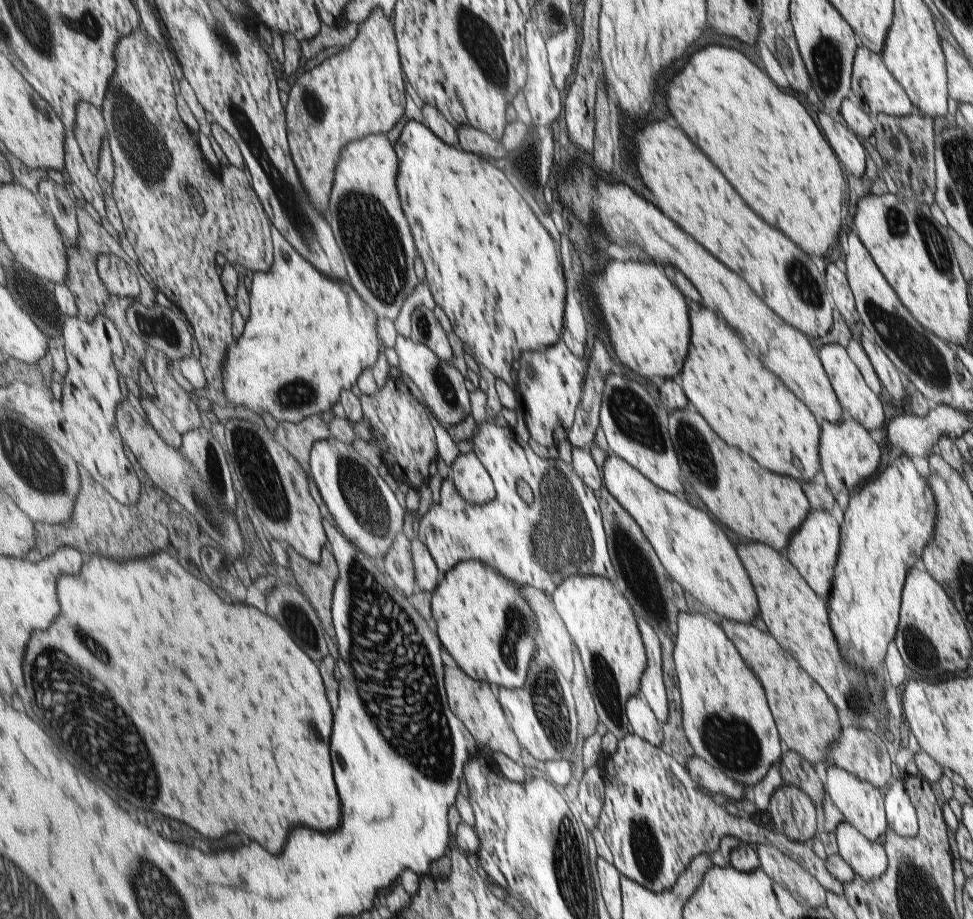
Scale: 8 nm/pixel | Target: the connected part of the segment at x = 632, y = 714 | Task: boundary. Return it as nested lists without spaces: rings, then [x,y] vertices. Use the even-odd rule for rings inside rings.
[[[634,695],[627,698],[625,708],[627,708],[627,720],[631,732],[639,738],[645,739],[654,747],[660,746],[662,743],[661,727],[647,702],[640,696]]]

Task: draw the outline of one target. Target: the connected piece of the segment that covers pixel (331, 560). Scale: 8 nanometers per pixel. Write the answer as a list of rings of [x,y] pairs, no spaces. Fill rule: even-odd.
[[[329,540],[323,550],[320,563],[307,560],[290,544],[283,543],[283,545],[289,553],[289,566],[292,569],[296,582],[315,607],[322,622],[327,624],[326,633],[329,632],[335,638],[331,606],[334,602],[334,588],[340,578],[340,569],[333,555]]]

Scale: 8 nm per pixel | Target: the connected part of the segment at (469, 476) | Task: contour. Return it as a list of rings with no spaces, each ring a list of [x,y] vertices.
[[[475,452],[460,454],[451,468],[459,495],[471,505],[483,505],[497,497],[494,480]]]

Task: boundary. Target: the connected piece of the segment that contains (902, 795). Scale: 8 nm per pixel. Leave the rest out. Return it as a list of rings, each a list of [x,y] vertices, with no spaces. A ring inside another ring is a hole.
[[[901,778],[892,779],[886,785],[883,795],[883,808],[886,824],[897,836],[913,838],[918,832],[916,811],[911,806]]]

